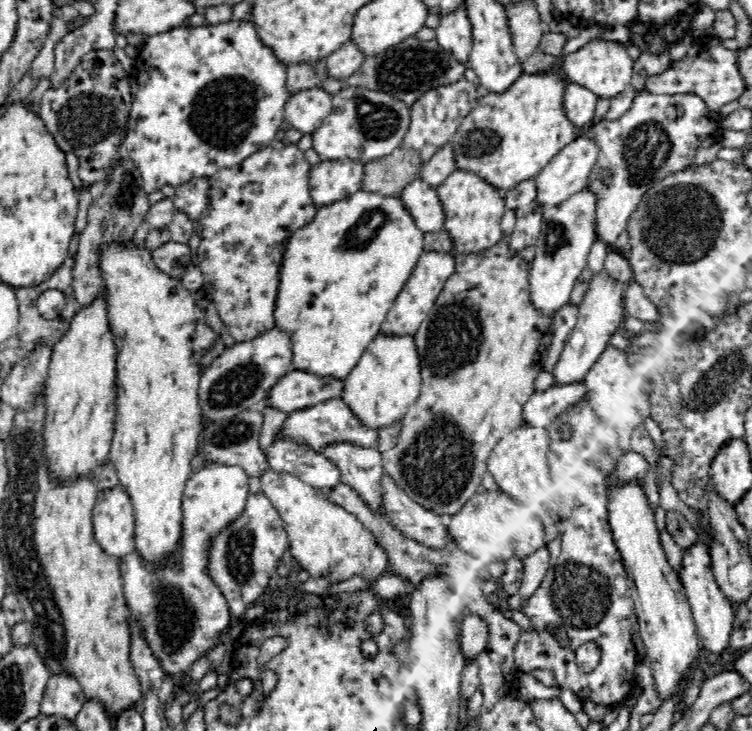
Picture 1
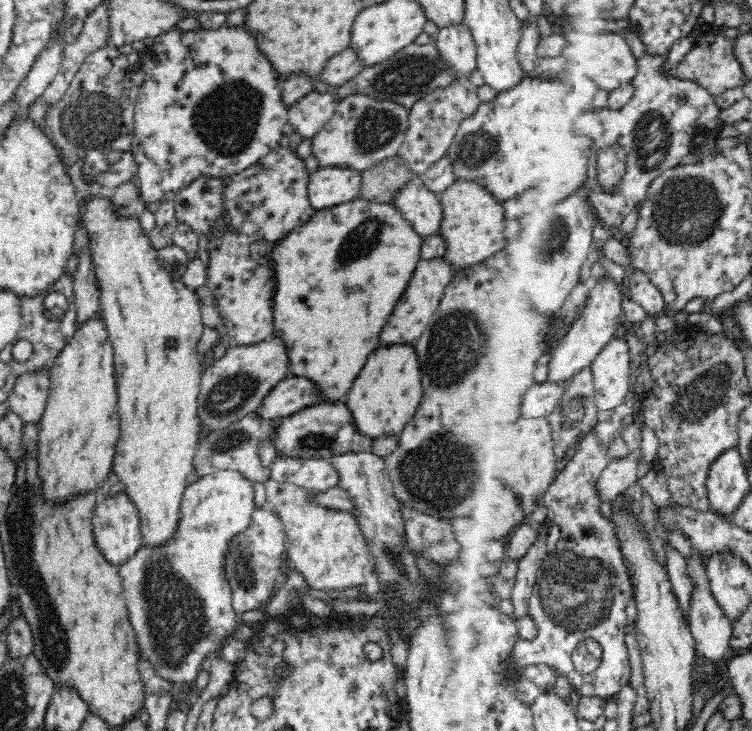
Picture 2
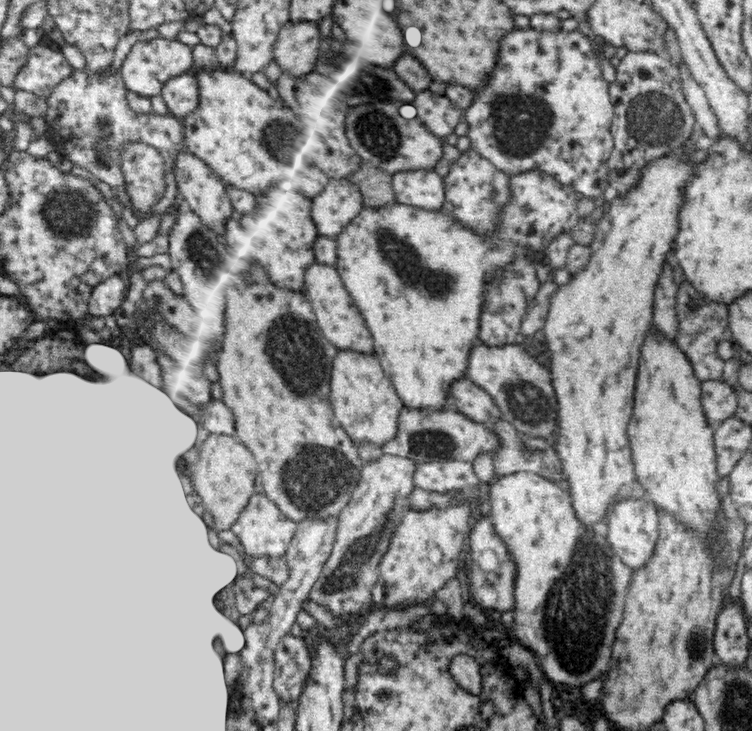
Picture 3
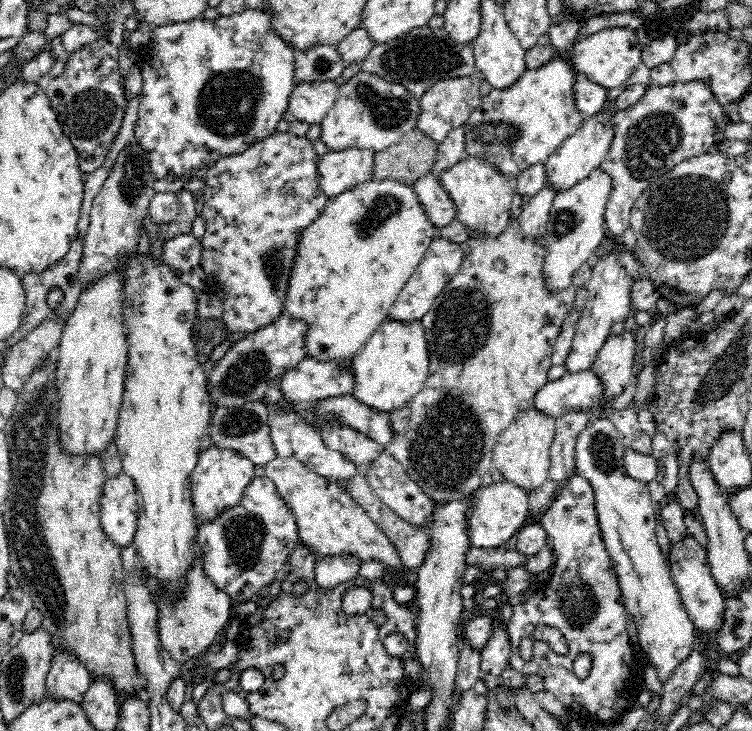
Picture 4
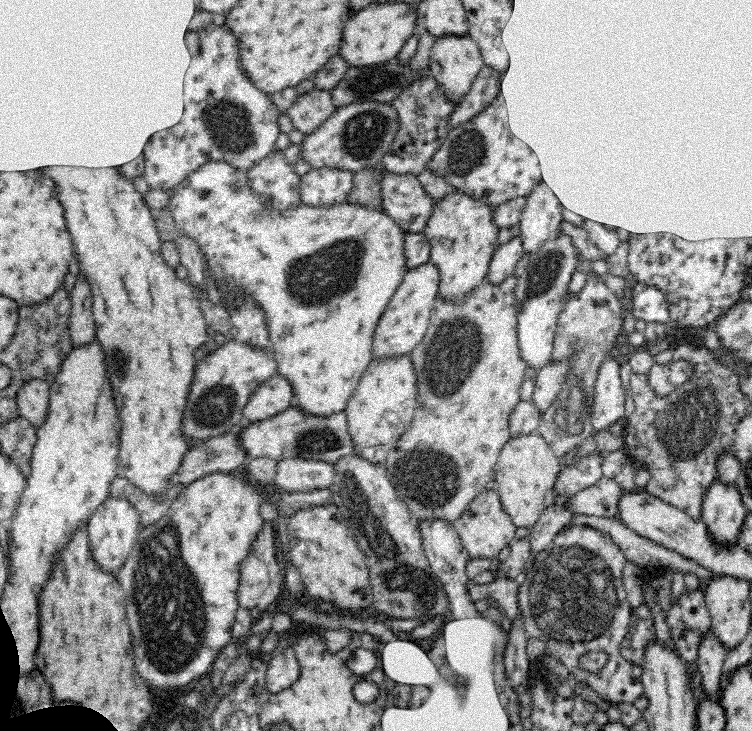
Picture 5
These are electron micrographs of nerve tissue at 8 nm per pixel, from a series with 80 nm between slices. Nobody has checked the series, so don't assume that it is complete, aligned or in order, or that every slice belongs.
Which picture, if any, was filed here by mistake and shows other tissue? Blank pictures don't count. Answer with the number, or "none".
none

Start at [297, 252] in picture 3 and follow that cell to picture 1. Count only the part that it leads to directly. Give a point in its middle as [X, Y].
[473, 208]

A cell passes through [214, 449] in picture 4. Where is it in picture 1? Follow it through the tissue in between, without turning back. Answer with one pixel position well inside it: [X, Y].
[182, 614]

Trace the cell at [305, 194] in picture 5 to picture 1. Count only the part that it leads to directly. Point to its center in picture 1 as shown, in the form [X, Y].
[330, 181]

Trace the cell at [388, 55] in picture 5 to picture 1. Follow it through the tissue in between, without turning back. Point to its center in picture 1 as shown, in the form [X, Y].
[395, 15]

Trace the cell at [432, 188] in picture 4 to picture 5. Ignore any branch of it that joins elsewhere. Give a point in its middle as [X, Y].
[403, 198]

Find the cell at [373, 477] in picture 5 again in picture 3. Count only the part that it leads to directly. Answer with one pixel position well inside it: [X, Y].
[365, 526]

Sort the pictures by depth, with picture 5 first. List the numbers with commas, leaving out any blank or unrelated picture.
5, 3, 2, 1, 4

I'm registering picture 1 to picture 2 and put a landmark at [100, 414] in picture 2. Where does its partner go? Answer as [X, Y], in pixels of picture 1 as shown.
[96, 413]

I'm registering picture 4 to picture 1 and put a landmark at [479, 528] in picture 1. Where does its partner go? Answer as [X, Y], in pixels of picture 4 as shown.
[482, 521]

